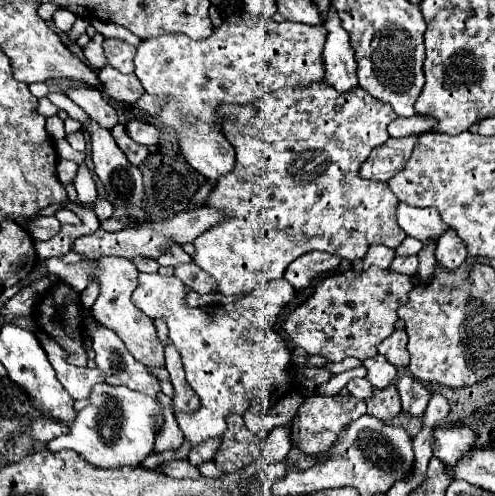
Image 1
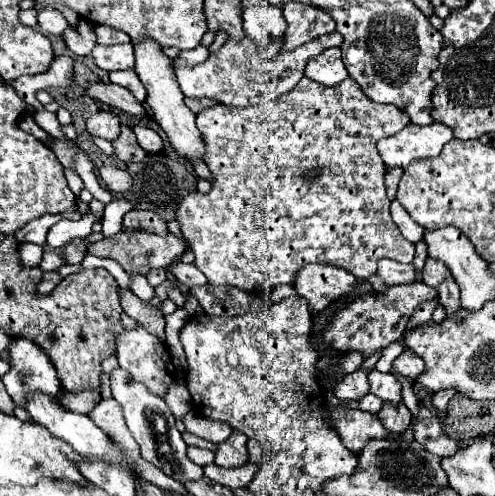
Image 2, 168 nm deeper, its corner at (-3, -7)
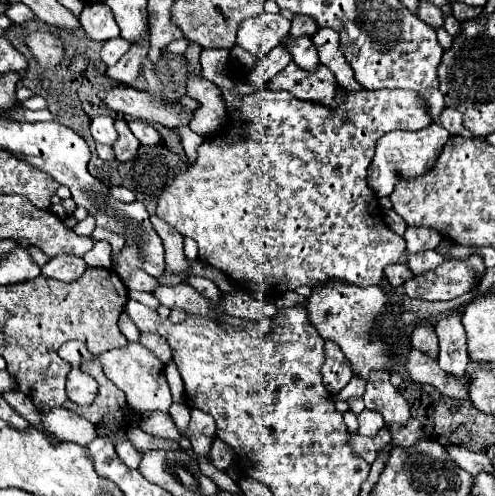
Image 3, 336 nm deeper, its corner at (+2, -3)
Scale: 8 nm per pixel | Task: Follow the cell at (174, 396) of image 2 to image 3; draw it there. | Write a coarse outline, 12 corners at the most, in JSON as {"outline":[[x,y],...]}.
{"outline":[[169,413],[145,415],[139,425],[147,435],[179,441]]}

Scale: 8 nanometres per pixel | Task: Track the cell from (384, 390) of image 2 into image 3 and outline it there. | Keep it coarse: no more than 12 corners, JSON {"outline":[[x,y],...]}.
{"outline":[[383,371],[371,375],[363,401],[389,425],[407,425],[407,401]]}

